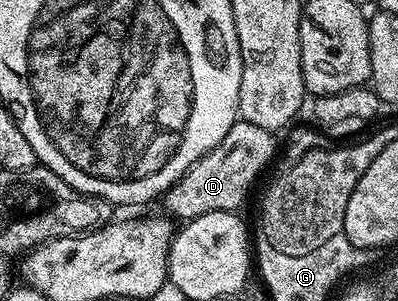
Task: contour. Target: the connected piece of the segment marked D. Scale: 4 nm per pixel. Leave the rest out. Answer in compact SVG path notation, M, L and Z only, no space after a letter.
M237 120L223 135L223 139L203 159L195 162L183 176L163 194L164 212L178 222L193 221L199 215L211 211L240 210L240 205L249 197L249 188L257 181L257 176L269 165L273 152L278 152L279 141L270 130L255 127L255 123Z

